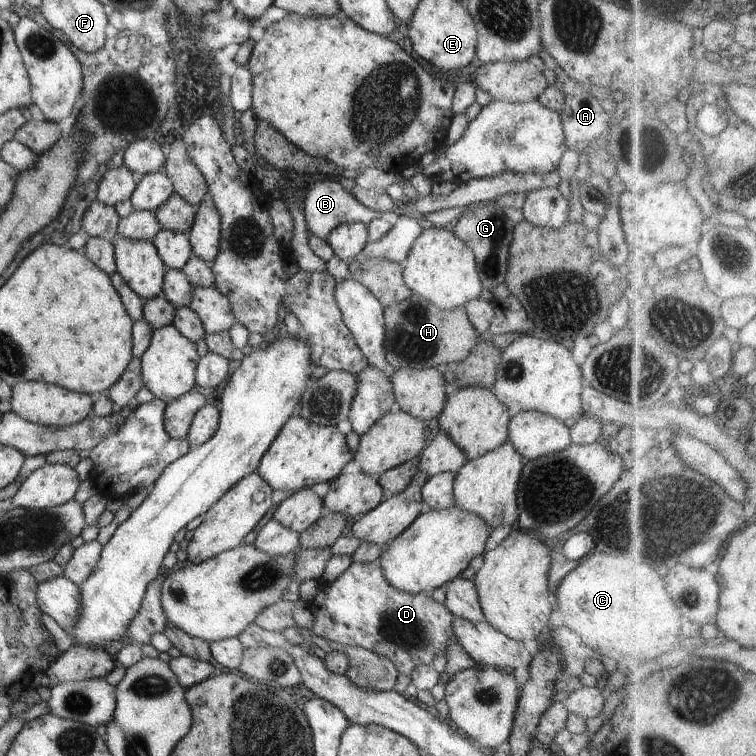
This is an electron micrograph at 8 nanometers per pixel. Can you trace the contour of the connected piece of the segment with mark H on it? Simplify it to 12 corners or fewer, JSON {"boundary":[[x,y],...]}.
{"boundary":[[412,293],[383,307],[386,360],[460,362],[480,340],[464,305]]}

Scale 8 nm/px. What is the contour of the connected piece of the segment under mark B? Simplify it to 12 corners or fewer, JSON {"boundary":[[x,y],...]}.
{"boundary":[[340,181],[304,191],[308,230],[320,238],[341,224],[370,224],[387,212],[358,202]]}

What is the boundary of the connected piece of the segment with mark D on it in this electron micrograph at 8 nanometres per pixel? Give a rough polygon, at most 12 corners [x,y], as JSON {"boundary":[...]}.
{"boundary":[[353,562],[309,606],[311,634],[410,676],[458,644],[428,593]]}

